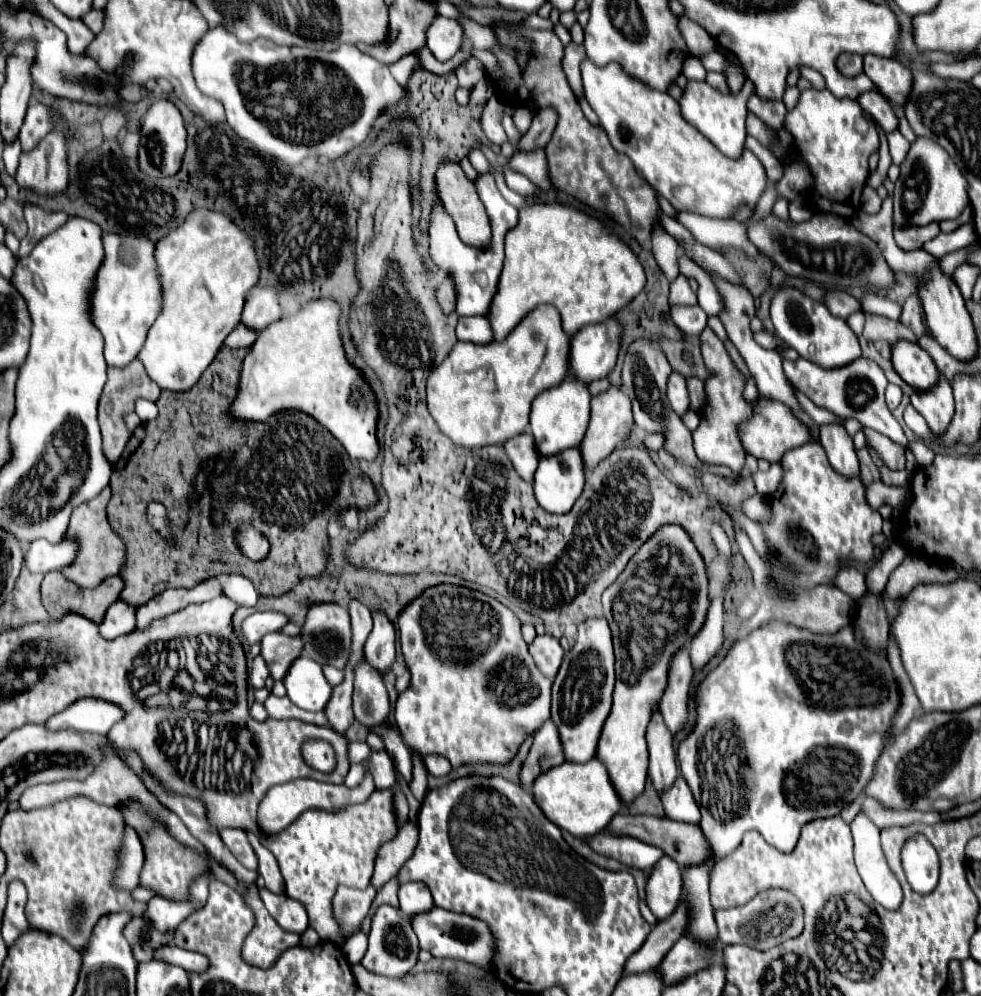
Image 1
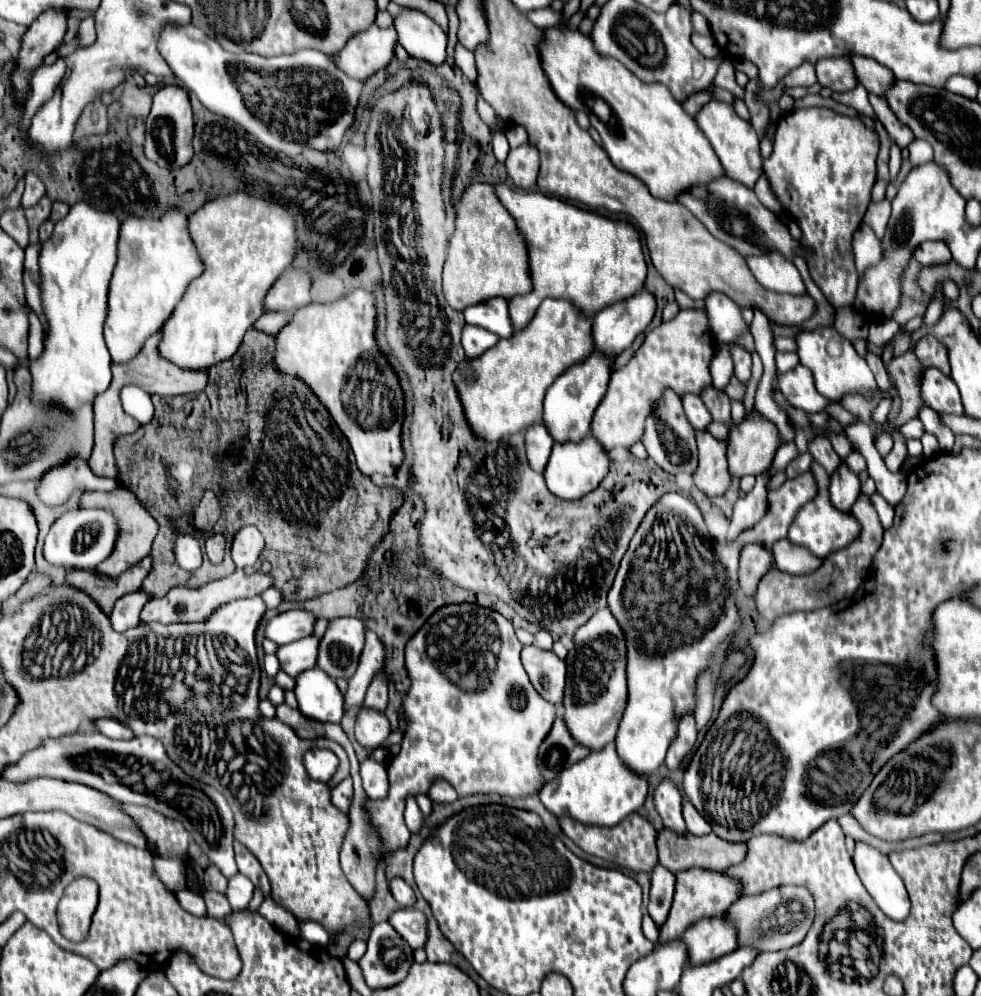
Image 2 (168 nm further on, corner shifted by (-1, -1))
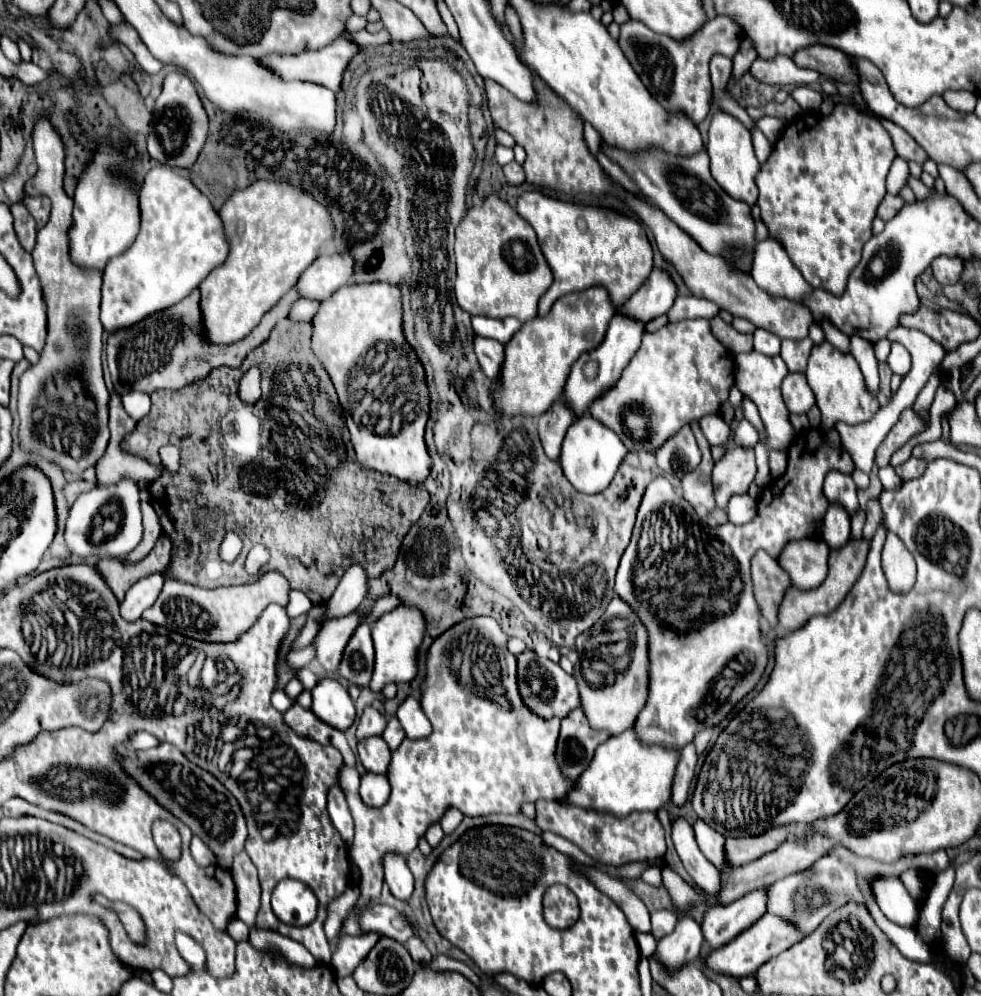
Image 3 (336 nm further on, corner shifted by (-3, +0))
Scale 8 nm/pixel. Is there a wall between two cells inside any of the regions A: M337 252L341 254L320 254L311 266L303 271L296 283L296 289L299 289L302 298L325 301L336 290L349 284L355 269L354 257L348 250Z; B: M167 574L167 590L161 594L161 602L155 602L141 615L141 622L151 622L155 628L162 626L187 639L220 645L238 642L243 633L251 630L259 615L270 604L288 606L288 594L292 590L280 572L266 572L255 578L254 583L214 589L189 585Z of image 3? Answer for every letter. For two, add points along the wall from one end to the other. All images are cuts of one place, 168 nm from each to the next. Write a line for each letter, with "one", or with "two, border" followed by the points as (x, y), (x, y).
A: one
B: one

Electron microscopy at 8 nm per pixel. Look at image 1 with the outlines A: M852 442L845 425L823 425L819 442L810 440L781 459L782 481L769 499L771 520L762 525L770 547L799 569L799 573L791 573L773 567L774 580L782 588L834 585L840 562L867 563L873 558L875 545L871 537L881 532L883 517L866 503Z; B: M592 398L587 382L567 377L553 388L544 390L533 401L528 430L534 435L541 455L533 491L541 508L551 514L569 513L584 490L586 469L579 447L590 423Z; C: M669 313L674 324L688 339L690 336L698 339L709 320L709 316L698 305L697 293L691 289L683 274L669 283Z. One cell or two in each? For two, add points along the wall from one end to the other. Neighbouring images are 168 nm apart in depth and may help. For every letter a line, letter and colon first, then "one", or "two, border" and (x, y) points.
A: two, border (819, 442), (828, 463), (841, 476), (846, 479), (858, 477)
B: two, border (578, 447), (568, 447), (555, 453), (541, 456)
C: two, border (697, 305), (674, 305), (669, 307)

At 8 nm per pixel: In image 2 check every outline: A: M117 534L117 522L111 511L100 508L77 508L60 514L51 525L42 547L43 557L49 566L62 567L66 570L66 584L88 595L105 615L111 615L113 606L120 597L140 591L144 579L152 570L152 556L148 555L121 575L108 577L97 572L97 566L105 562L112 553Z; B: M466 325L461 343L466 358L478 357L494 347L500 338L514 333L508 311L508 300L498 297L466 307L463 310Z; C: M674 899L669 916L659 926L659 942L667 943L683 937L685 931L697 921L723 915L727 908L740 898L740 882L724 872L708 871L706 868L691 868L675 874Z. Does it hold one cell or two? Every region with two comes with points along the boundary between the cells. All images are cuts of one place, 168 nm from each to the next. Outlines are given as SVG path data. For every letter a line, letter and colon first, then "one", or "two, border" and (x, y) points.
A: two, border (95, 570), (91, 568), (77, 568), (67, 571)
B: two, border (466, 324), (481, 326), (492, 331), (499, 338)
C: one

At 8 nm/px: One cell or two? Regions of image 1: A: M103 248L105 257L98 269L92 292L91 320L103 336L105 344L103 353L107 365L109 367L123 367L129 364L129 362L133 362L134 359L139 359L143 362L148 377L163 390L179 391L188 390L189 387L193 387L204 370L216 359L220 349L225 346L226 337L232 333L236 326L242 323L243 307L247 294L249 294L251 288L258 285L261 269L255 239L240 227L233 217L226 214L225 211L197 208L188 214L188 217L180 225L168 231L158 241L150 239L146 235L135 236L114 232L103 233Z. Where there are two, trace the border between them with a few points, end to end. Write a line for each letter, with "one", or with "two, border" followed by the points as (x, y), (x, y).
A: two, border (157, 241), (154, 257), (162, 292), (162, 308), (150, 326), (137, 358)

